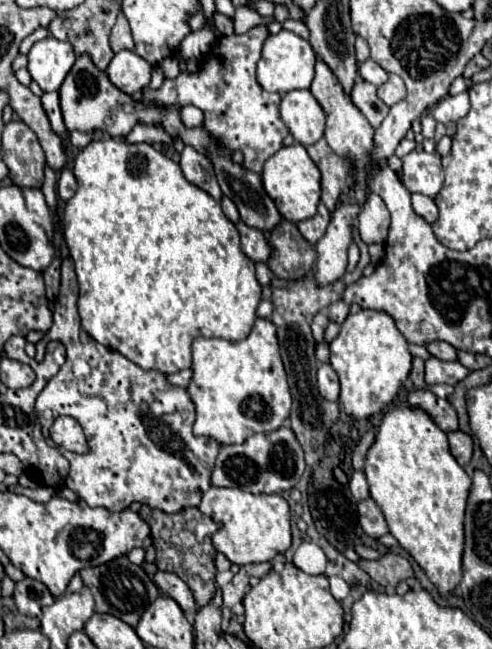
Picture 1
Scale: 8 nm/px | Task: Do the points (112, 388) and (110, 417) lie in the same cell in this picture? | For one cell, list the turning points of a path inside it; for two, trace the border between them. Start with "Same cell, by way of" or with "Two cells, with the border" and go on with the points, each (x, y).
Same cell, by way of (111, 401)

